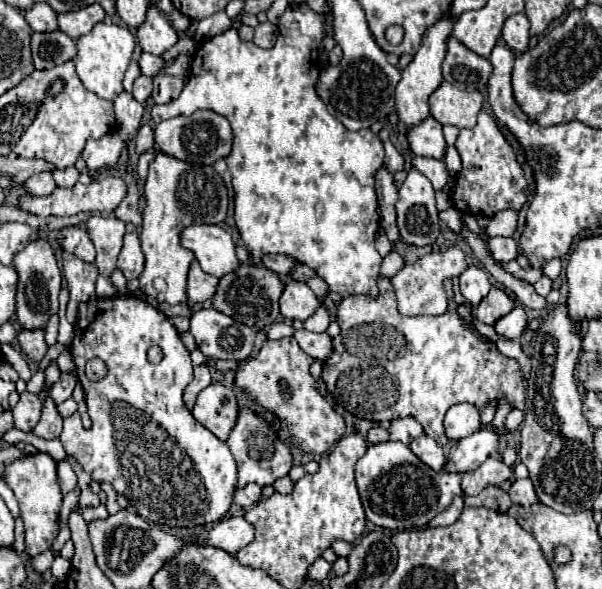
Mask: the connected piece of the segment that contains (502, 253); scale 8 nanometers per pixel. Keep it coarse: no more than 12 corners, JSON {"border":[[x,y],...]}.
{"border":[[491,238],[487,242],[495,260],[507,262],[519,256],[513,238]]}

